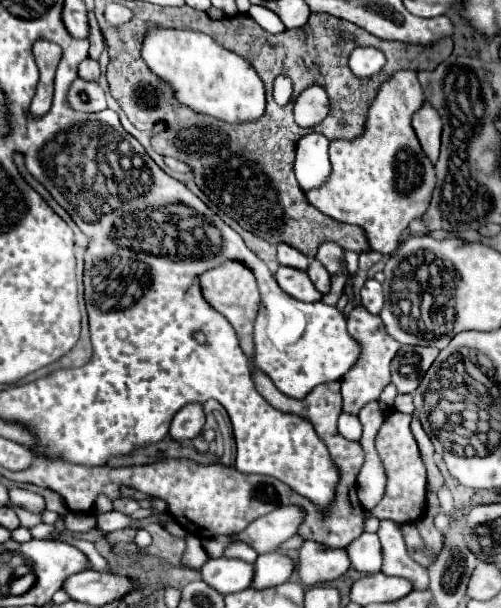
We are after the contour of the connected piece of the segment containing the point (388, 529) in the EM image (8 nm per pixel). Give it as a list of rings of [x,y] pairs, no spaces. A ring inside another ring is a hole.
[[[382,519],[378,537],[384,553],[382,573],[410,579],[414,583],[414,589],[428,589],[428,571],[420,569],[420,565],[416,565],[416,561],[408,557],[400,525],[394,521]]]

